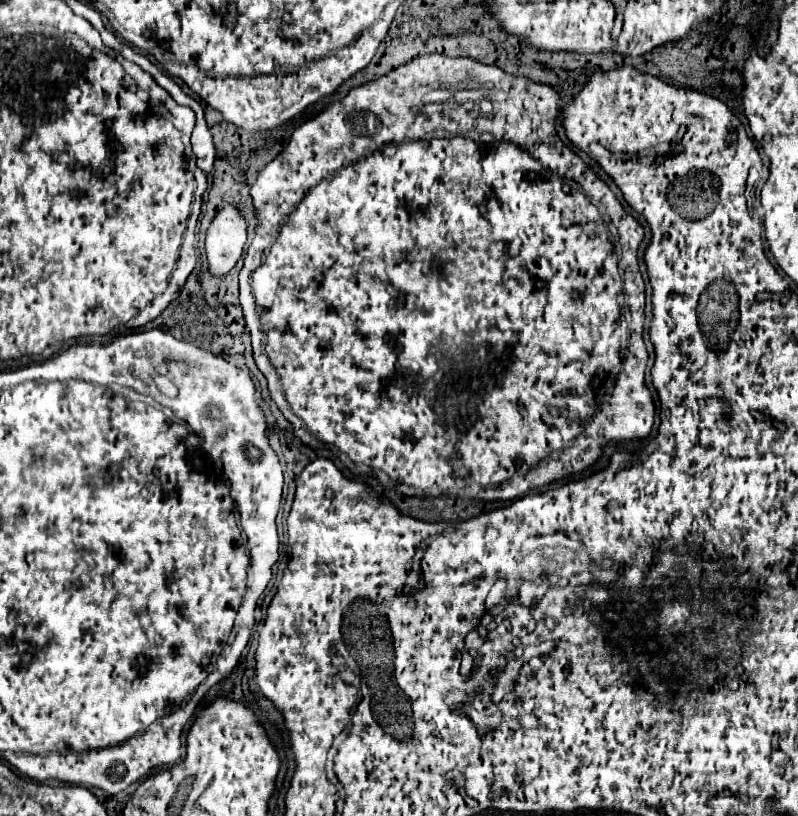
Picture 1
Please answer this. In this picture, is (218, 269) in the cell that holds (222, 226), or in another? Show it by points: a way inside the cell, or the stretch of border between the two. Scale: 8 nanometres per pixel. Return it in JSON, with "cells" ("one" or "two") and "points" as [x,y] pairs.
{"cells":"one","points":[[217,260]]}

